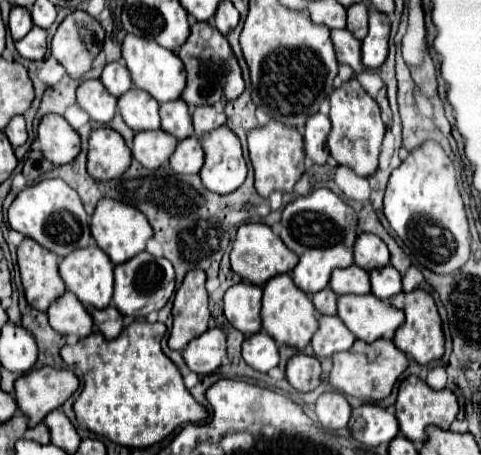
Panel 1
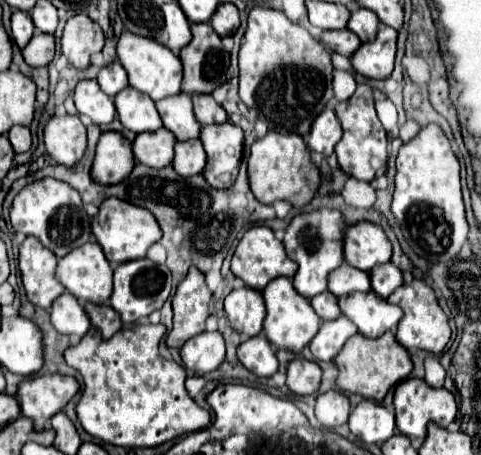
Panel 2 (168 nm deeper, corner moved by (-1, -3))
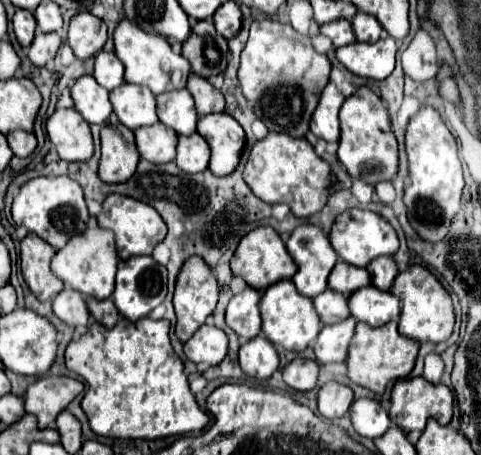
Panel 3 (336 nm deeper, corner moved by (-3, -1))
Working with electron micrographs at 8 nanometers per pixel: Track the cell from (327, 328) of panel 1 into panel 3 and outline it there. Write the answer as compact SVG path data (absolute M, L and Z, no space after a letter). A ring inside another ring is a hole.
M349 316L345 322L333 324L333 326L323 326L319 332L313 350L315 358L319 364L331 364L331 362L345 362L347 360L347 350L349 342L355 334L355 324L357 320Z

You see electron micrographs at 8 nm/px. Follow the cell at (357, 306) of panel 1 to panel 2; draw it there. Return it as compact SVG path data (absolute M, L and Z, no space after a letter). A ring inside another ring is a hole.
M353 292L341 296L339 308L357 326L359 334L367 338L379 338L381 334L395 330L403 316L399 306L389 304L375 292Z

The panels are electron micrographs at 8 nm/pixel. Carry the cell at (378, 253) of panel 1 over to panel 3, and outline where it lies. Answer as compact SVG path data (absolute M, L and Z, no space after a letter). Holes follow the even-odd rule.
M351 208L351 210L345 210L343 214L339 214L331 226L329 238L331 238L331 246L335 246L335 252L339 254L339 258L343 262L359 266L359 268L365 268L377 256L393 256L399 248L399 238L397 238L397 232L393 230L393 226L383 216L379 216L371 210L361 210L361 208Z

